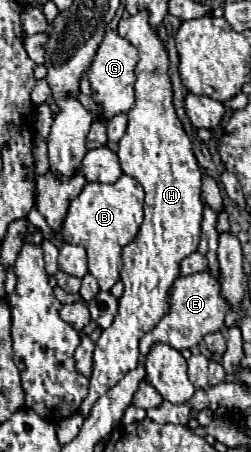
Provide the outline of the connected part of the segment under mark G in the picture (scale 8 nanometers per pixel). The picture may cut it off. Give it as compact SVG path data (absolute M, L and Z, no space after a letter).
M111 29L105 33L105 37L93 57L93 63L87 69L87 77L91 83L91 97L103 105L107 119L111 119L117 113L127 113L133 107L133 103L135 103L133 85L135 85L137 59L139 59L137 49L127 39L123 39L119 33L111 31Z

